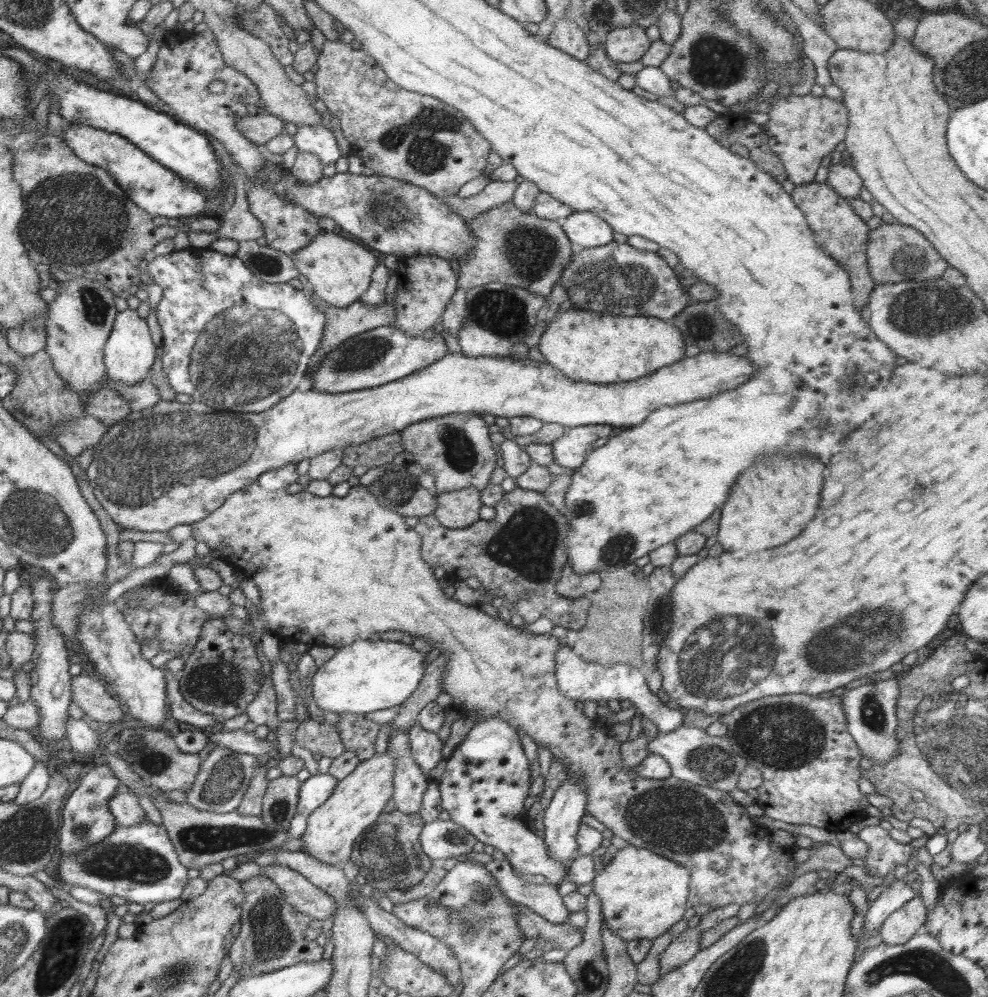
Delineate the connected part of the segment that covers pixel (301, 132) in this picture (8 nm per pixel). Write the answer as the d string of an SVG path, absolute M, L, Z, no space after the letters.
M320 124L298 126L293 139L299 152L310 152L318 156L324 167L327 164L334 164L342 156L332 130Z

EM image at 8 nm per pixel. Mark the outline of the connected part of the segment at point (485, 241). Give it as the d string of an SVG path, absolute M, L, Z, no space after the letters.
M511 201L466 220L466 225L477 242L471 254L459 261L458 287L471 289L500 282L547 297L576 249L557 221L539 218L532 212L522 213Z

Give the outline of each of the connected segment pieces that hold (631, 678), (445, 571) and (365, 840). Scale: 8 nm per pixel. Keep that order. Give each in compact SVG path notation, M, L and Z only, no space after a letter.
M560 646L556 652L556 676L559 690L571 700L584 702L586 700L606 703L611 700L628 700L636 706L636 710L650 723L653 723L660 733L674 733L683 726L685 712L672 710L660 701L659 694L654 694L648 688L642 672L628 664L616 664L614 668L604 668L600 664L584 661L570 646Z
M520 487L505 493L494 507L497 509L494 519L479 519L472 526L461 529L442 526L433 514L420 517L414 530L423 538L420 550L422 560L439 575L444 575L451 584L456 582L456 578L460 580L468 576L480 578L482 587L494 593L497 603L507 598L515 605L517 614L523 618L525 626L532 624L541 616L546 616L554 625L566 629L579 631L584 628L591 604L590 599L586 596L575 599L564 597L556 592L555 587L561 576L561 570L568 561L566 553L566 538L570 532L568 519L546 500L544 494Z
M397 809L390 814L382 814L369 830L356 839L351 860L360 866L361 875L365 881L376 882L374 886L382 886L388 883L402 891L402 888L410 889L430 872L434 866L432 859L422 851L420 834L425 823L419 814L402 815Z

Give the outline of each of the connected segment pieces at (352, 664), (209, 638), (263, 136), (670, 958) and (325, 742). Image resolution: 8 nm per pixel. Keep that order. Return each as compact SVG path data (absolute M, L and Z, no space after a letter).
M358 639L335 649L334 656L317 668L312 676L314 702L321 710L338 715L364 715L401 706L419 686L428 666L427 657L401 642Z
M208 618L202 626L202 634L198 644L192 652L187 655L184 669L176 675L179 692L191 706L205 714L212 714L218 720L217 723L225 723L228 719L246 713L248 705L257 698L261 690L261 668L262 662L258 659L258 652L254 643L246 635L234 634L228 629L222 618Z
M261 112L258 115L238 118L236 127L248 140L264 145L268 140L272 140L274 136L280 136L280 132L285 132L284 122L283 118Z
M697 925L694 928L686 928L677 937L674 937L662 952L659 961L659 976L664 976L674 968L690 963L690 960L693 960L700 950L700 935L702 935L702 931Z
M310 718L300 722L295 732L297 747L302 747L322 757L336 759L345 752L345 747L336 726L311 721Z

